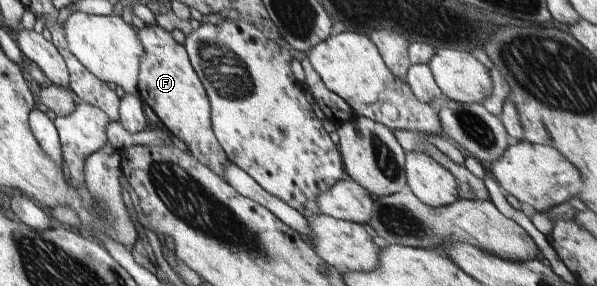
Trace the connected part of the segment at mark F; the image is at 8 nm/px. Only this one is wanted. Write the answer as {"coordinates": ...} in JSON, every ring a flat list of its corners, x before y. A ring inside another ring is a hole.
{"coordinates":[[147,25,138,33,145,46,145,58,141,58,139,97,160,118,168,132,179,137,187,146,187,154,204,163,216,175,224,178,230,164,224,148,220,145,212,126,211,100,201,82,200,75,192,66,188,51,180,45,170,32,162,27]]}

